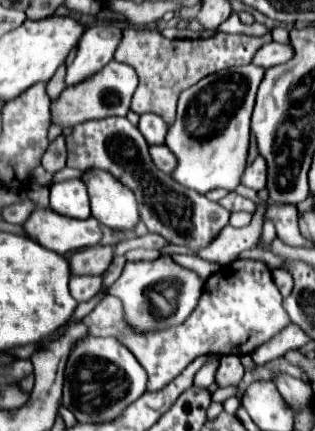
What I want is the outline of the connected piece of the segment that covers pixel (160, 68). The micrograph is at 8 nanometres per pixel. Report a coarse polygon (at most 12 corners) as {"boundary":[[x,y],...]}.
{"boundary":[[127,27],[115,53],[139,87],[131,111],[173,125],[177,97],[251,63],[261,37],[167,39]]}

